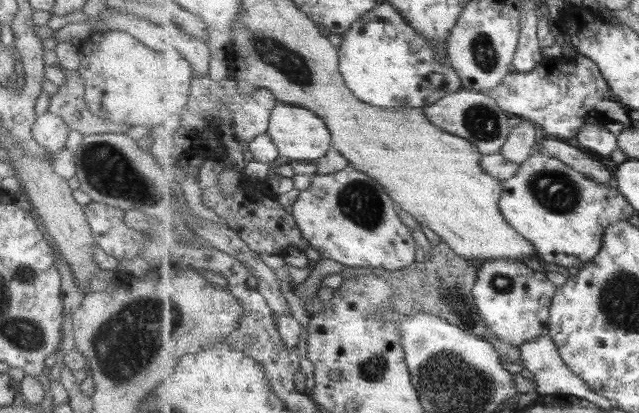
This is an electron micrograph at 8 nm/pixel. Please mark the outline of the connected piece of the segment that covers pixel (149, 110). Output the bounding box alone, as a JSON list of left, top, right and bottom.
[77,30,196,129]

